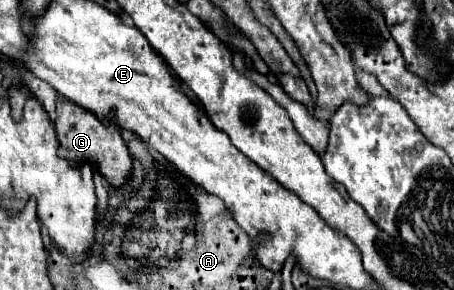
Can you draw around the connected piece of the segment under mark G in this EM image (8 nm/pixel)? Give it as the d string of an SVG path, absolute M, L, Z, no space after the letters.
M64 97L56 103L54 127L60 141L60 153L68 159L68 163L72 163L72 167L80 163L90 163L108 181L108 185L116 189L120 189L130 179L132 155L128 151L128 145L122 141L118 127L104 125L94 113L78 107L76 103Z

